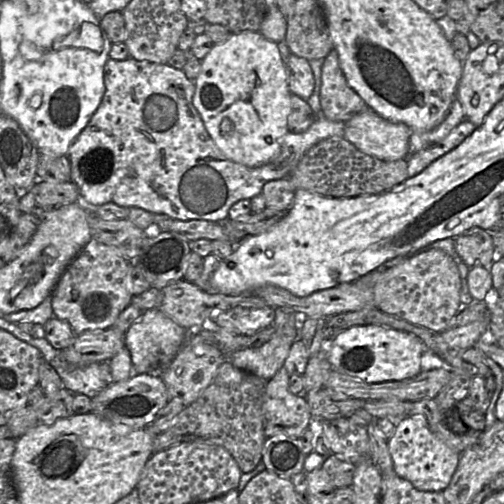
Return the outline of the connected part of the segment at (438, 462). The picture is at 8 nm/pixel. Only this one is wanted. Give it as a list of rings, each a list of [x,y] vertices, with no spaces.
[[[415,414],[399,420],[387,444],[396,475],[408,480],[420,491],[444,491],[459,464],[460,453],[436,435],[422,415]]]

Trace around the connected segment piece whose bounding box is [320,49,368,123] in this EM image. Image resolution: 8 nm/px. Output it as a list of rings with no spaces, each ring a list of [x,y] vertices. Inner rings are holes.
[[[335,49],[324,58],[321,71],[320,106],[323,117],[343,123],[368,109],[363,99],[348,85]]]

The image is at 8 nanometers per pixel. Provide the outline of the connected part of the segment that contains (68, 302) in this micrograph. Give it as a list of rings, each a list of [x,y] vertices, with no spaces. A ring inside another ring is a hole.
[[[91,240],[69,264],[52,291],[52,309],[54,317],[66,321],[75,335],[111,328],[119,314],[131,304],[130,271],[132,261],[124,258],[115,247]]]

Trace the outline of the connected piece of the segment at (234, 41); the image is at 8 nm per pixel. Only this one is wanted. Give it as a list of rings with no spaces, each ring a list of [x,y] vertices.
[[[242,31],[232,33],[223,43],[217,43],[201,61],[202,69],[195,80],[196,90],[193,97],[193,105],[198,111],[204,126],[219,150],[230,160],[247,167],[259,167],[273,162],[281,152],[282,138],[289,132],[288,117],[291,112],[291,90],[289,71],[282,59],[278,44],[266,39],[260,32]]]

